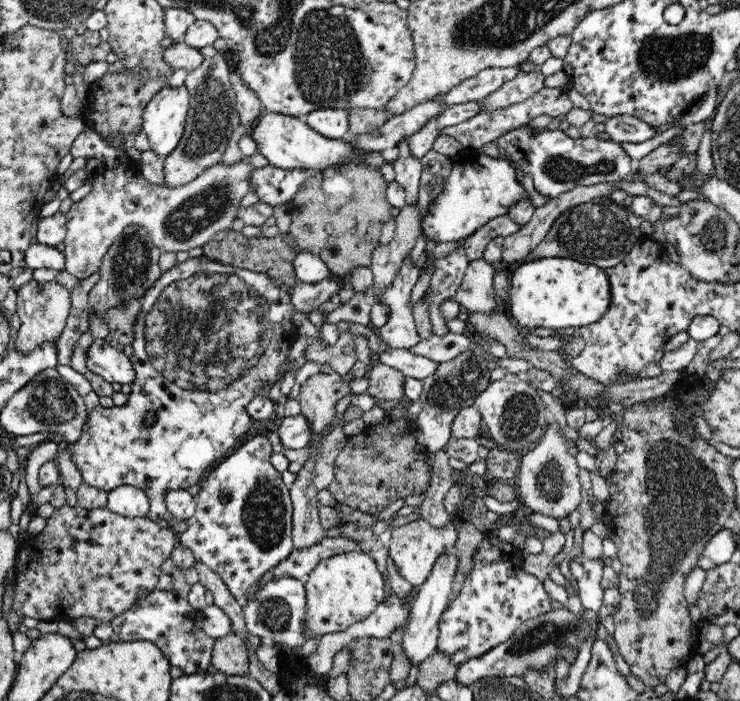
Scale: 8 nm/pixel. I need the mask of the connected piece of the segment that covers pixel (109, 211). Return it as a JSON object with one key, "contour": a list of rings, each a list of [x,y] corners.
{"contour":[[[243,155],[242,160],[234,164],[220,162],[210,166],[182,188],[152,184],[136,166],[125,162],[117,170],[96,169],[88,178],[92,192],[83,200],[76,201],[65,214],[65,269],[79,279],[94,274],[100,268],[108,246],[130,224],[143,226],[162,252],[203,247],[215,235],[230,229],[238,219],[239,205],[252,190],[250,175],[254,169],[249,157]]]}

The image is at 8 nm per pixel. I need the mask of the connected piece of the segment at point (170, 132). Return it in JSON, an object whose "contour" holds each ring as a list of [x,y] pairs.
{"contour":[[[184,83],[181,86],[162,86],[148,101],[143,110],[143,131],[148,137],[151,149],[156,154],[166,157],[180,142],[185,128],[190,99],[189,88]]]}

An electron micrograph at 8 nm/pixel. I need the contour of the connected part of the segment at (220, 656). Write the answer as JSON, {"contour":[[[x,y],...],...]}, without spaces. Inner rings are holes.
{"contour":[[[232,633],[214,639],[210,662],[212,667],[225,676],[248,673],[246,643]]]}

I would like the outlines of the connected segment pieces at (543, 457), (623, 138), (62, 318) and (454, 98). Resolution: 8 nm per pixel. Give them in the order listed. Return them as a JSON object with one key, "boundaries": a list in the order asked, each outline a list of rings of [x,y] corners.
{"boundaries":[[[[553,420],[548,426],[540,442],[534,449],[528,449],[525,456],[519,457],[520,472],[516,489],[519,490],[519,500],[524,510],[538,512],[552,518],[568,516],[580,504],[580,466],[576,456],[571,456],[568,449],[572,443],[563,435],[563,431]]],[[[616,115],[605,122],[605,132],[616,142],[646,142],[658,134],[646,121],[630,115]]],[[[34,279],[23,284],[16,291],[17,313],[21,318],[21,325],[17,331],[14,331],[12,346],[18,353],[25,355],[32,352],[32,349],[38,349],[45,342],[56,341],[62,334],[71,307],[71,293],[55,280],[45,283]]],[[[495,67],[480,70],[478,74],[452,86],[448,92],[436,94],[428,101],[436,101],[438,105],[448,108],[455,104],[482,100],[484,96],[498,90],[502,84],[516,78],[519,71],[518,67]]]]}

